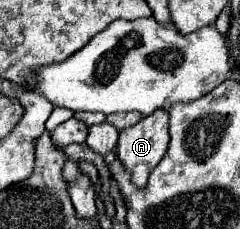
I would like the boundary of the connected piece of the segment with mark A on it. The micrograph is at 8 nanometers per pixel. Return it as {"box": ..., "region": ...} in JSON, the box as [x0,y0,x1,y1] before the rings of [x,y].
{"box":[118,110,168,186],"region":[[[156,110],[138,124],[122,128],[118,138],[118,158],[132,172],[136,186],[146,186],[152,168],[162,160],[168,148],[168,112]]]}

